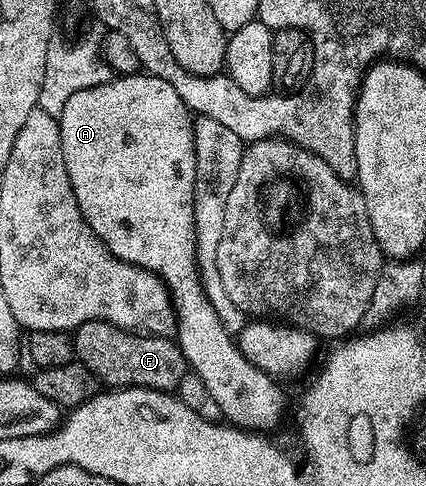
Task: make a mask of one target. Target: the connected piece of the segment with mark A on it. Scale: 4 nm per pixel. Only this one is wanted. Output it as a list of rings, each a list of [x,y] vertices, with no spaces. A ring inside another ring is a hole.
[[[136,71],[128,75],[117,75],[113,77],[114,81],[105,81],[102,85],[90,84],[84,89],[74,91],[67,99],[60,116],[60,128],[62,137],[63,162],[67,167],[67,175],[70,176],[71,187],[73,188],[75,199],[78,201],[78,207],[86,222],[90,225],[91,231],[102,241],[103,244],[119,260],[126,261],[128,264],[137,265],[149,273],[157,274],[164,281],[172,298],[172,306],[176,309],[177,331],[175,340],[185,356],[185,364],[192,372],[197,373],[199,379],[206,385],[207,391],[221,408],[222,414],[236,428],[246,431],[269,431],[281,421],[281,389],[280,384],[275,383],[274,378],[269,374],[257,369],[248,361],[240,349],[237,342],[225,330],[225,321],[219,315],[215,315],[215,307],[207,299],[207,295],[201,286],[201,275],[197,272],[197,240],[195,239],[195,219],[193,218],[193,192],[195,191],[195,143],[193,142],[193,122],[191,110],[185,106],[183,99],[179,99],[179,91],[171,87],[158,77],[151,77],[144,71]]]

